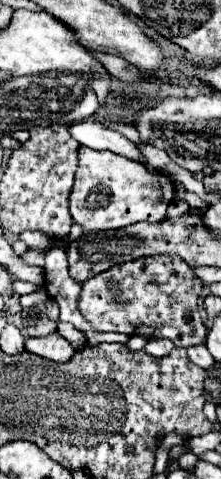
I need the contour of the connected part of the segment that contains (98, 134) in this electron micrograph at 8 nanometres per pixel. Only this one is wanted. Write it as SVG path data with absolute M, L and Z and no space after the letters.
M87 120L81 124L69 126L69 130L71 130L71 136L83 146L89 146L93 150L109 150L109 152L121 154L129 160L147 164L145 156L139 152L139 148L131 140L127 140L123 134L119 134L115 130L105 128L101 122Z

